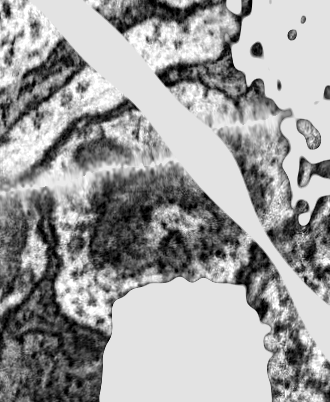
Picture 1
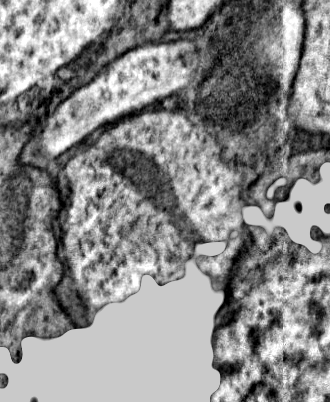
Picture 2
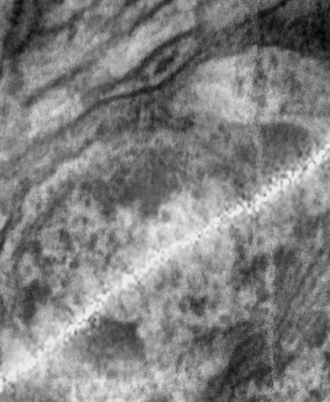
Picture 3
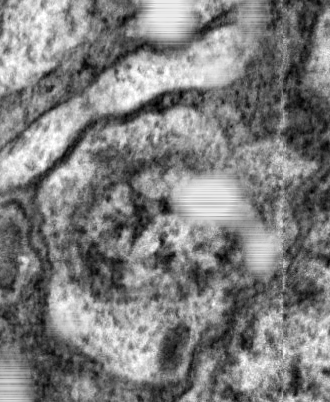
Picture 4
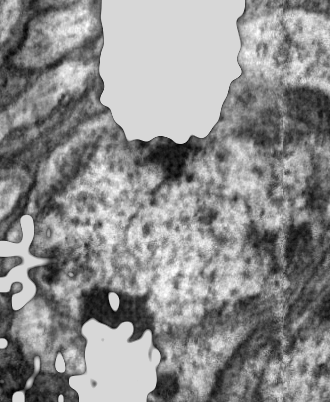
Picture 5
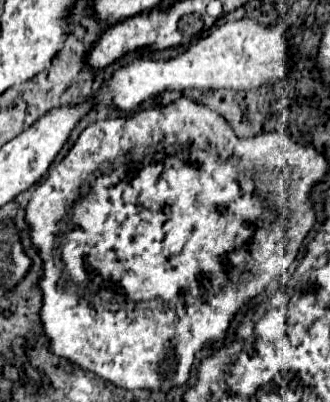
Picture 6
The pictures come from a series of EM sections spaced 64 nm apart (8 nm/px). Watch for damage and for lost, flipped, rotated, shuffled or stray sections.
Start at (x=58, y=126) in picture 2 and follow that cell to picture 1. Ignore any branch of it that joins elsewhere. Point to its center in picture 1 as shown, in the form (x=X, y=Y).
(x=155, y=45)

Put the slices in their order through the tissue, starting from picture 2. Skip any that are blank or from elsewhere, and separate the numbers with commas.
2, 1, 4, 6, 3, 5

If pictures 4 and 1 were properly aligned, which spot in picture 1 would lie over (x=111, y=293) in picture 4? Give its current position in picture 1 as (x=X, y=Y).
(x=118, y=284)

